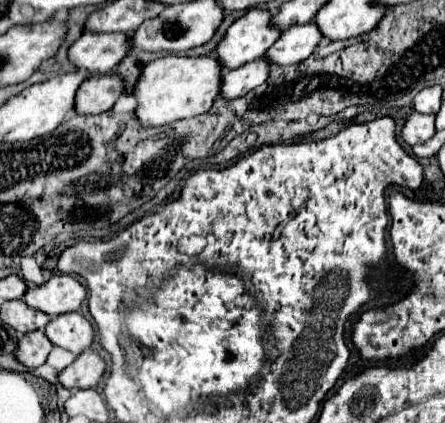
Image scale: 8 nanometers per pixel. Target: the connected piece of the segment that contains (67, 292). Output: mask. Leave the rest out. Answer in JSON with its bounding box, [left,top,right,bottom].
[23,275,85,315]

